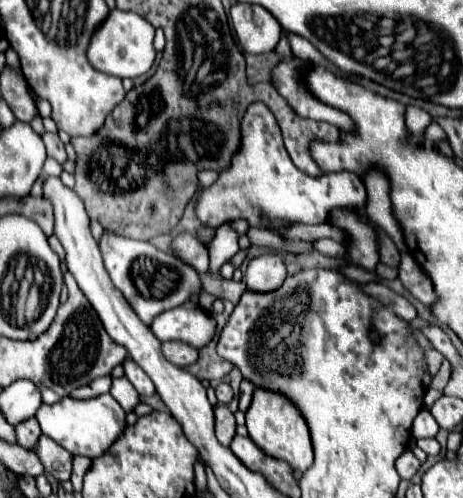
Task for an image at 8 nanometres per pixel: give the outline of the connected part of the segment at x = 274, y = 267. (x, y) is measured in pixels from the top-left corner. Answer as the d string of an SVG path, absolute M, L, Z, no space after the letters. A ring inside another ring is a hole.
M265 253L249 261L245 283L247 289L251 291L273 291L283 283L285 277L287 277L287 267L281 255Z

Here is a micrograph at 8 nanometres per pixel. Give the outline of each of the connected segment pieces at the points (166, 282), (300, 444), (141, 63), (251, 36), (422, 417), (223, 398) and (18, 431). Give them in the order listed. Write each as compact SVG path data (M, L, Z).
M105 231L99 241L99 247L113 285L123 293L123 297L129 301L129 305L145 325L151 325L155 315L179 307L187 303L193 295L201 293L201 279L193 267L185 265L175 255L153 247L147 241L125 239Z
M255 389L255 397L251 401L247 415L247 429L249 437L253 443L269 457L283 459L289 463L293 471L307 471L309 465L313 463L313 449L311 449L311 439L309 439L309 429L297 407L289 403L285 397L265 391L265 389Z
M113 9L109 11L107 19L93 31L91 41L87 45L87 61L103 73L115 75L115 77L137 77L143 75L151 69L153 61L155 61L155 49L153 49L153 35L155 35L155 27L143 19L141 15L133 13L133 11L119 11Z
M235 3L229 12L232 28L236 39L239 39L239 45L245 53L267 53L269 47L273 51L273 47L279 43L281 39L281 25L277 23L277 19L273 19L273 15L269 15L269 11L265 11L265 7L261 5L249 5L249 3Z
M421 409L419 415L417 415L415 421L413 421L413 429L411 429L413 437L415 437L415 439L435 437L437 431L439 431L439 425L437 425L437 421L433 419L433 415L431 415L427 409Z
M221 381L221 383L215 387L215 391L217 391L219 403L223 403L223 405L227 405L227 403L233 399L233 389L231 389L229 383L223 383L223 381Z
M31 417L31 419L15 425L15 435L17 435L17 443L19 443L21 447L33 449L35 443L37 443L37 437L41 435L41 427L39 427L37 419Z

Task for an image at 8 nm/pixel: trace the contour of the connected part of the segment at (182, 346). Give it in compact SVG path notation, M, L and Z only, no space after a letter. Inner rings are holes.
M167 341L167 343L163 343L161 349L163 349L163 357L177 367L187 367L189 363L197 361L197 349L189 347L187 343Z

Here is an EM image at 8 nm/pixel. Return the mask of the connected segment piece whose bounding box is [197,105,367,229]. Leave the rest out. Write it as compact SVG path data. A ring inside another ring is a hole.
M249 105L241 119L241 145L233 153L233 163L219 173L219 179L201 191L197 217L219 227L229 219L247 219L251 227L263 229L267 221L325 223L333 207L365 207L365 185L359 175L311 177L299 171L287 157L281 129L267 105Z

